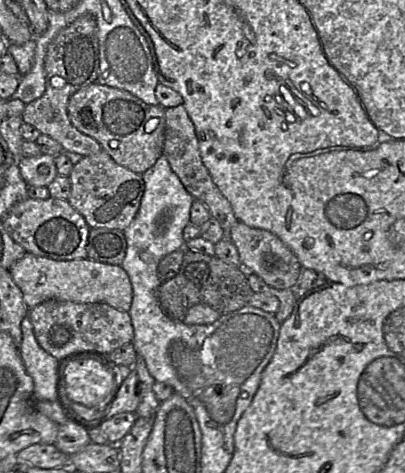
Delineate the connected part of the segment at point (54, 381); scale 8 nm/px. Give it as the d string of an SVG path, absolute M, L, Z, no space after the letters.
M29 315L22 320L21 330L22 342L19 351L26 372L33 380L33 398L56 401L60 397L61 361L39 345Z

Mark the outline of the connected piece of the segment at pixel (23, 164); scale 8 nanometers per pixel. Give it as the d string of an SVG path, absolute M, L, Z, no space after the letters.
M50 155L21 158L18 162L21 177L28 186L47 187L58 176L54 159Z

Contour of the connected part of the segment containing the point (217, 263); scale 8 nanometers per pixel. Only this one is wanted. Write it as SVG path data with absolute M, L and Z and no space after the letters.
M186 250L178 274L162 282L157 290L159 304L172 319L183 321L188 310L197 304L207 304L221 314L228 314L249 306L254 292L248 282L248 272L243 266L235 267L200 252Z

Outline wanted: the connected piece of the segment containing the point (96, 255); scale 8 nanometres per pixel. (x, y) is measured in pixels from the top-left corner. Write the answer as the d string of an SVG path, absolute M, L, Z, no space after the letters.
M91 228L87 259L120 266L125 258L127 242L122 230Z

